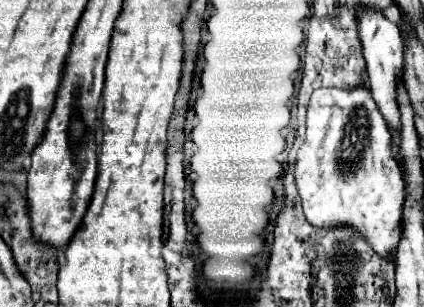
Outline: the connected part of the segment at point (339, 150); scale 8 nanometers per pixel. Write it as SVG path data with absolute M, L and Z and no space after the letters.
M366 85L352 89L326 89L314 91L308 105L308 129L306 141L296 157L296 187L302 197L306 219L316 227L350 225L358 229L372 249L382 255L394 255L400 241L400 221L404 203L404 181L402 171L392 157L392 135Z

